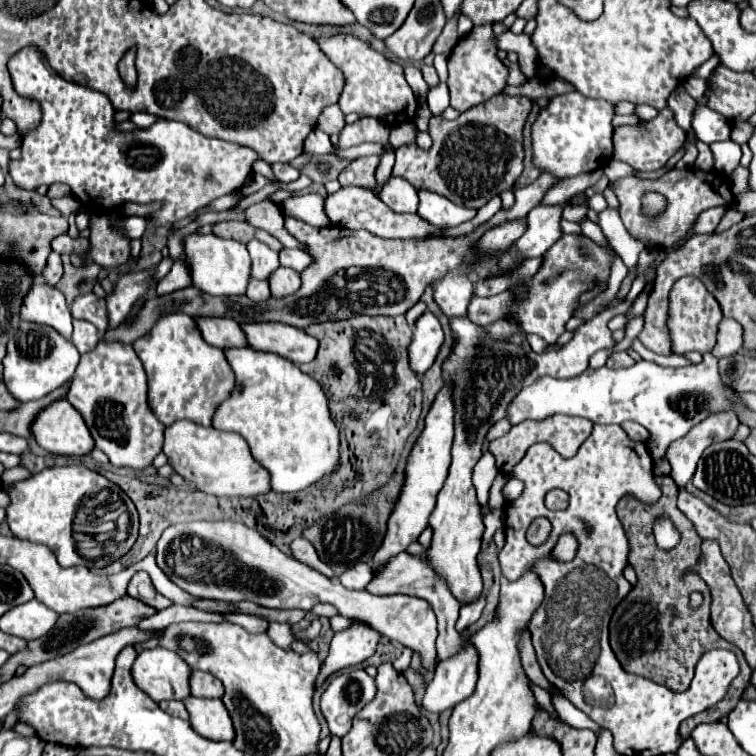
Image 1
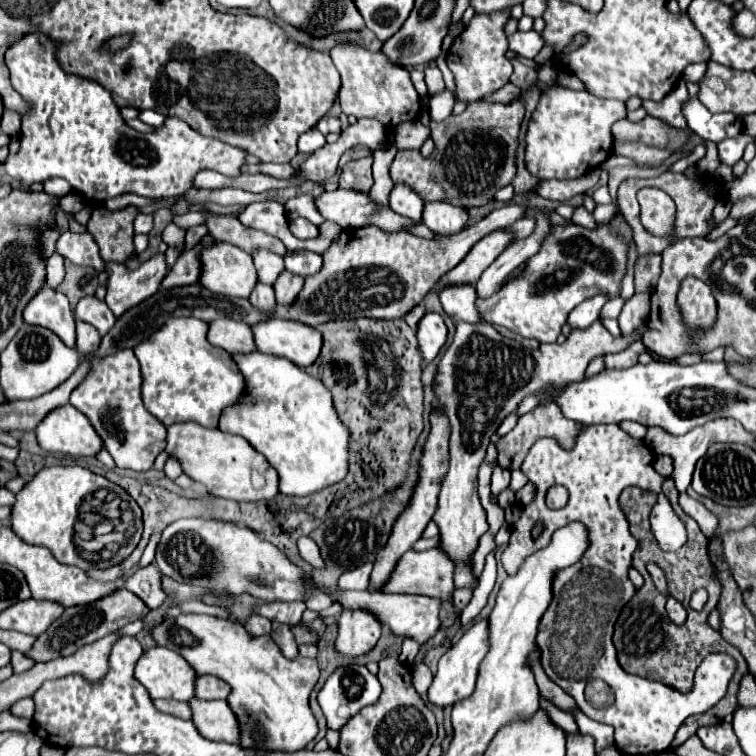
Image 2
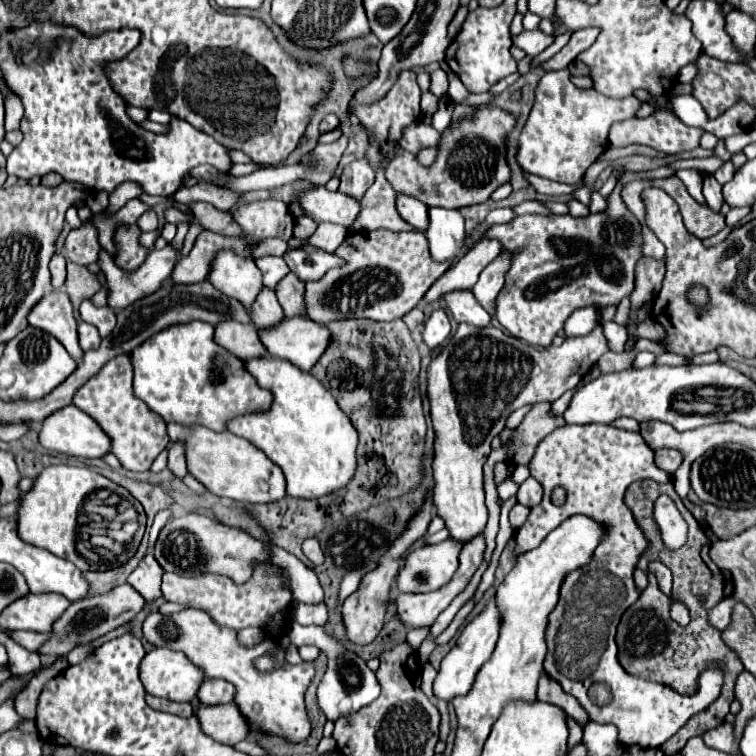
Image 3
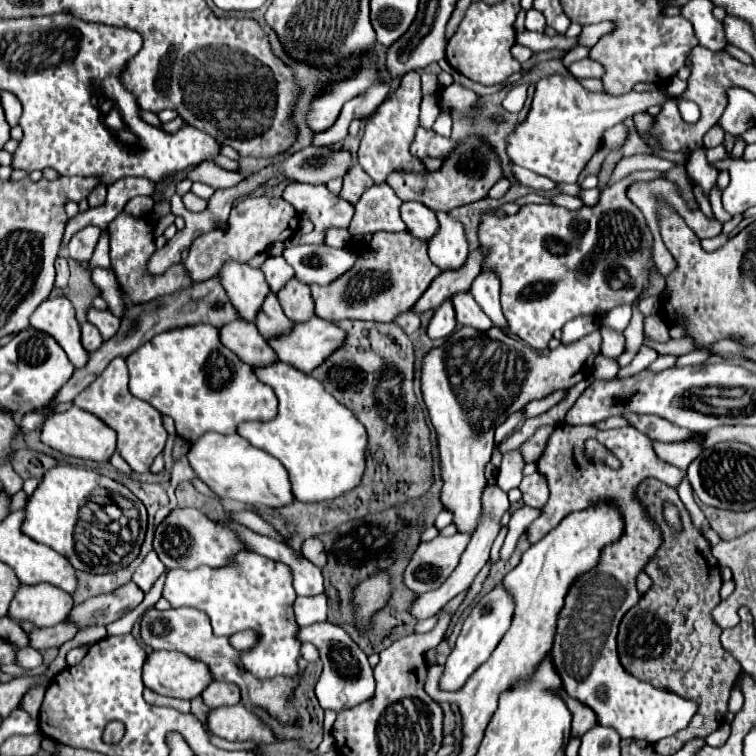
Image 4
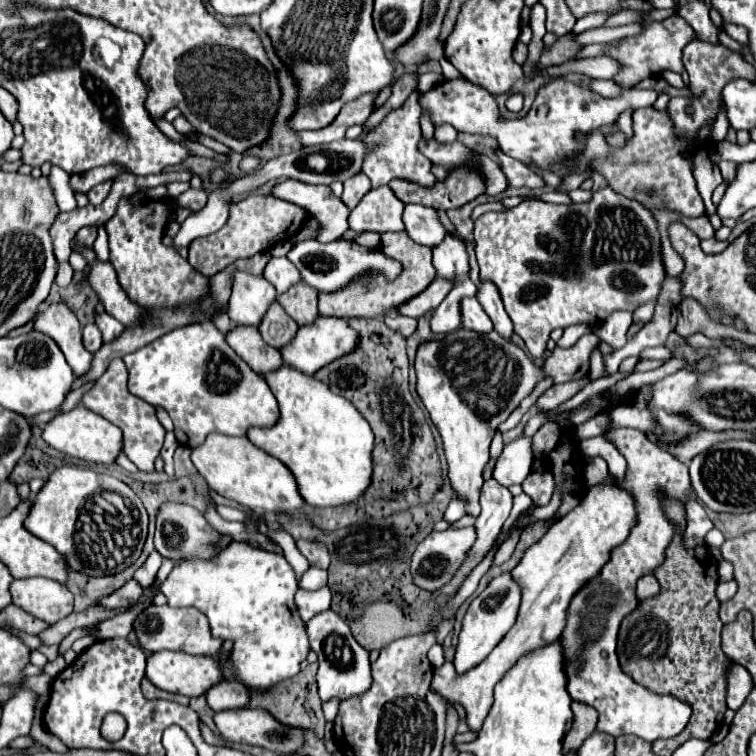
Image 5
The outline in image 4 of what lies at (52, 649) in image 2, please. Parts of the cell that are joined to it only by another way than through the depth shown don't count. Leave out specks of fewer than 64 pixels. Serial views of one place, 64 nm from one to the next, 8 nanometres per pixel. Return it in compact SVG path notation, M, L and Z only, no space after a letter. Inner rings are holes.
M128 582L110 594L100 594L84 600L80 606L74 606L66 620L78 624L78 628L86 626L108 626L122 618L126 612L134 610L144 600L144 592L136 588L136 584Z

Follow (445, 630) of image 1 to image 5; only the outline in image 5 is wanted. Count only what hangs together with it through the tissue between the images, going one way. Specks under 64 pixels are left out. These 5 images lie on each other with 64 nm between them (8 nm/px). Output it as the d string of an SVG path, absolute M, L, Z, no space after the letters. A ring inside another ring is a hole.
M472 526L460 528L460 530L444 530L444 532L430 532L416 548L412 562L410 562L410 572L412 572L412 582L422 588L422 590L436 590L442 588L444 582L448 582L448 576L460 568L464 562L464 552L472 548L472 540L476 540L476 530Z

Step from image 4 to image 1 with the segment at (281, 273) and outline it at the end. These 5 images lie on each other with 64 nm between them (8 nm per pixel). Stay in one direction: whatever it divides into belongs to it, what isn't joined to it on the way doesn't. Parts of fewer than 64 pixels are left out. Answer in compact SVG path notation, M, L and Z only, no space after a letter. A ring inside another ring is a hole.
M250 240L246 244L246 248L248 248L250 260L252 260L252 266L250 266L252 276L258 280L268 280L268 276L280 266L278 252L270 250L266 244L262 244L258 240Z

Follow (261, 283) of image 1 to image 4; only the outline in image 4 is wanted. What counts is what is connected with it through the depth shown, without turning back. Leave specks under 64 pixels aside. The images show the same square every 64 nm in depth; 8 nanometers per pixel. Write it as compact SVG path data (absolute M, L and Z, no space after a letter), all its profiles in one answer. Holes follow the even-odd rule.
M268 292L268 296L264 298L254 324L266 340L274 338L274 336L282 336L282 334L290 332L290 328L292 328L292 322L284 316L284 310L280 308L280 302L274 292Z

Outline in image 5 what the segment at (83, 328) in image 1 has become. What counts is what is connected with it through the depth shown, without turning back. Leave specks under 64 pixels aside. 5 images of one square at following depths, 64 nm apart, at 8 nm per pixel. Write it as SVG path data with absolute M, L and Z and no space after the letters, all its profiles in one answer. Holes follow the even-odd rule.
M86 324L82 330L82 342L88 352L96 352L102 346L102 334L96 324Z

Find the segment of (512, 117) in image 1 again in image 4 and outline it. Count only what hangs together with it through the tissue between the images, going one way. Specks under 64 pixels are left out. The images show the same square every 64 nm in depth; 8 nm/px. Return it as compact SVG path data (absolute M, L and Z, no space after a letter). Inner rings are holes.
M468 136L456 144L456 148L444 158L442 168L436 172L426 172L426 174L412 174L412 172L402 172L396 170L392 172L386 182L390 188L396 192L400 200L416 200L428 206L430 210L444 210L450 212L452 208L464 206L478 202L488 196L490 188L504 176L502 164L498 154L492 150L492 146L478 138L478 136Z

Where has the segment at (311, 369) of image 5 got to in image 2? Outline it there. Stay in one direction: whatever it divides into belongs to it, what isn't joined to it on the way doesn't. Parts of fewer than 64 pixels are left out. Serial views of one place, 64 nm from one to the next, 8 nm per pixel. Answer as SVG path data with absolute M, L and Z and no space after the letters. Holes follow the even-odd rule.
M266 320L250 328L258 352L288 358L300 368L314 364L322 348L318 330L292 320Z

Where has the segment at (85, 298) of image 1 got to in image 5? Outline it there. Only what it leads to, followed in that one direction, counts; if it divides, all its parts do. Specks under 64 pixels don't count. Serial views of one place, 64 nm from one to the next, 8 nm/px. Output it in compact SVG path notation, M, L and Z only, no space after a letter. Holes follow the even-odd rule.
M108 312L96 314L96 316L94 316L94 322L96 322L96 326L100 328L104 342L114 340L114 338L116 338L116 336L120 336L120 332L124 330L124 326L122 326L114 316L110 316Z

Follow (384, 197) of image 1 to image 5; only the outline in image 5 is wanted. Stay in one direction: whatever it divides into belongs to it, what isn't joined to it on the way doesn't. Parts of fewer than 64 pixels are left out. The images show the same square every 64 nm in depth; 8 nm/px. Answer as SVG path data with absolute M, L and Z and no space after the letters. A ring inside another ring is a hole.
M406 204L402 220L406 224L408 236L424 246L436 246L444 238L446 228L442 226L438 212L422 204Z

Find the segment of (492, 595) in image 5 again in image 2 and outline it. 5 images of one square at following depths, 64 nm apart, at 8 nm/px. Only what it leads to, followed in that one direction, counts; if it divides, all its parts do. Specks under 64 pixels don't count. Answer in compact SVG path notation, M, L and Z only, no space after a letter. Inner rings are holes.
M488 620L476 622L438 662L438 672L428 688L428 702L434 706L452 706L454 702L468 698L474 692L476 686L476 676L478 676L478 666L480 660L488 652Z

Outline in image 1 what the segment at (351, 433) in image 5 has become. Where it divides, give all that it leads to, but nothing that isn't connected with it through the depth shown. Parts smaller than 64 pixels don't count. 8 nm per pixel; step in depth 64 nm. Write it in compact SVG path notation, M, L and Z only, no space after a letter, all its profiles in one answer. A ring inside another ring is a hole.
M224 348L224 356L236 376L236 388L216 408L212 426L218 430L238 432L250 446L254 460L270 474L270 488L274 492L300 492L320 478L332 474L338 464L340 436L328 412L328 400L316 382L298 370L296 364L270 352L256 352L254 348Z

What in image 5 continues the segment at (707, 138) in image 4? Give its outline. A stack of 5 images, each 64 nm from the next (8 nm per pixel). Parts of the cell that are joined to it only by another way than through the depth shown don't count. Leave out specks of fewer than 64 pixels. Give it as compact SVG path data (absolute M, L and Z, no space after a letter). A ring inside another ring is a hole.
M722 102L722 106L720 106L720 112L717 116L717 119L713 125L712 133L710 134L710 140L714 144L718 144L726 138L726 135L729 130L728 119L726 116L726 106L724 102Z

